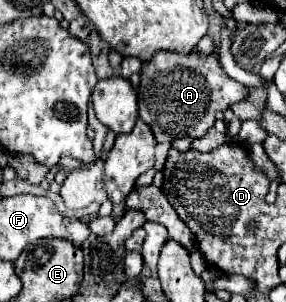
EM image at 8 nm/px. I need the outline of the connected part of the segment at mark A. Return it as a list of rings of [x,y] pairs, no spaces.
[[[157,52],[141,72],[139,118],[149,124],[157,142],[173,142],[183,136],[197,140],[213,128],[217,112],[245,98],[247,88],[223,72],[217,54],[201,56],[199,52],[191,52],[179,56],[175,52]]]

